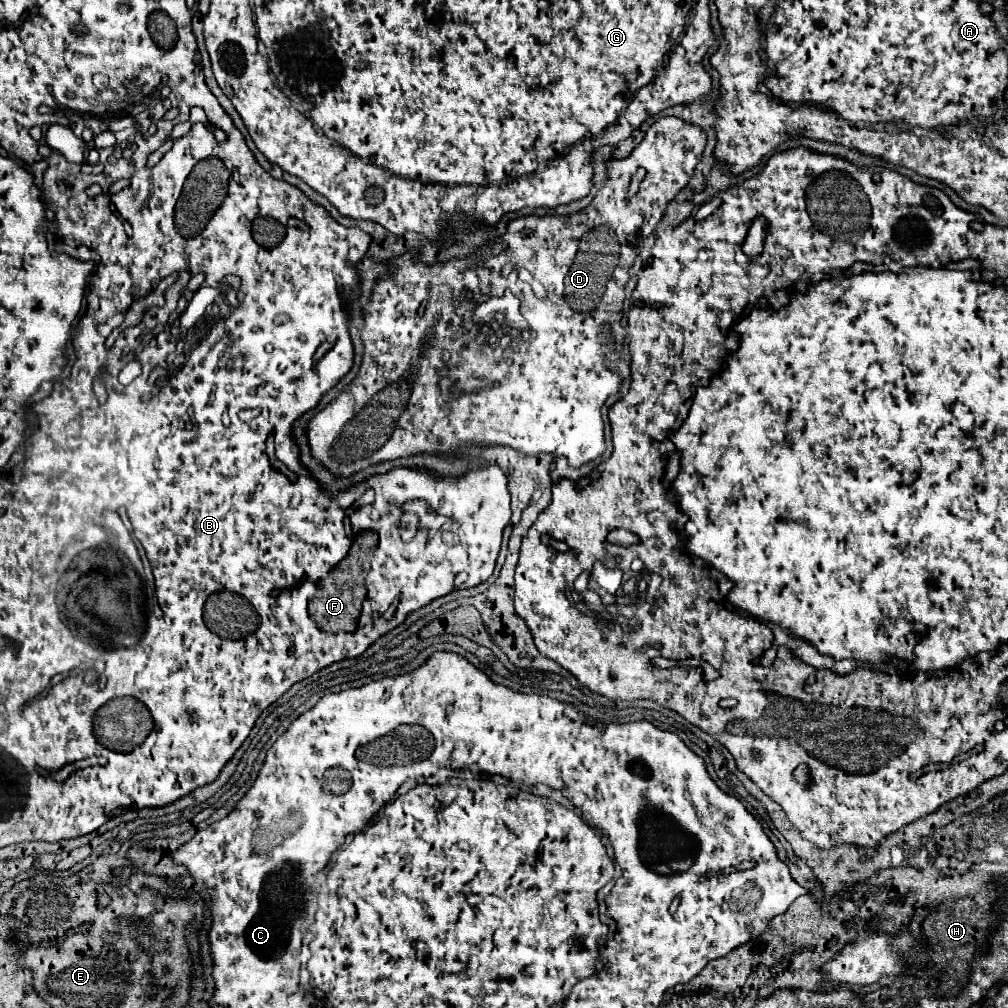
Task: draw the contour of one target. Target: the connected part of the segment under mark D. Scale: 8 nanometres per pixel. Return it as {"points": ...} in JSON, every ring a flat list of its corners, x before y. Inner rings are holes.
{"points":[[662,117,650,125,642,143,626,159,612,159,606,163,610,179,582,213,553,217,522,216,508,225,504,240,502,236,481,247,486,249,500,243,497,255,470,255,466,259,450,259,448,263,424,265,422,261,416,261,416,253,408,253,408,257,392,261,392,267,396,269,376,283,372,301,362,307,366,323,362,327,364,359,360,373,326,409,316,413,308,425,312,455,336,477,348,477,374,461,408,457,420,451,450,453,458,451,462,445,482,443,508,445,526,455,562,455,572,467,580,467,600,457,604,453,604,423,600,409,610,395,618,393,622,383,620,375,614,375,604,367,598,339,600,325,610,323,616,341,622,343,624,331,620,327,620,311,624,287,628,283,628,269,634,263,636,249,654,231,668,201,688,185,698,161,702,159,704,147,706,133,698,125,686,123,678,117],[614,243,618,243,618,263,612,269],[507,269,516,269,513,270,518,275,515,278,521,278,522,286,524,282,524,291,522,287,519,299,520,313,526,321,533,319,535,327,532,333,530,325,528,331,517,332,515,323,502,315,494,320,478,322,474,321,474,311,473,316,466,315,470,313,468,307,476,308,494,295,494,285,498,283,498,277,508,275],[462,301,468,301,468,305,460,307],[506,359,511,359,512,363,507,363],[454,389,464,393,460,395]]}

